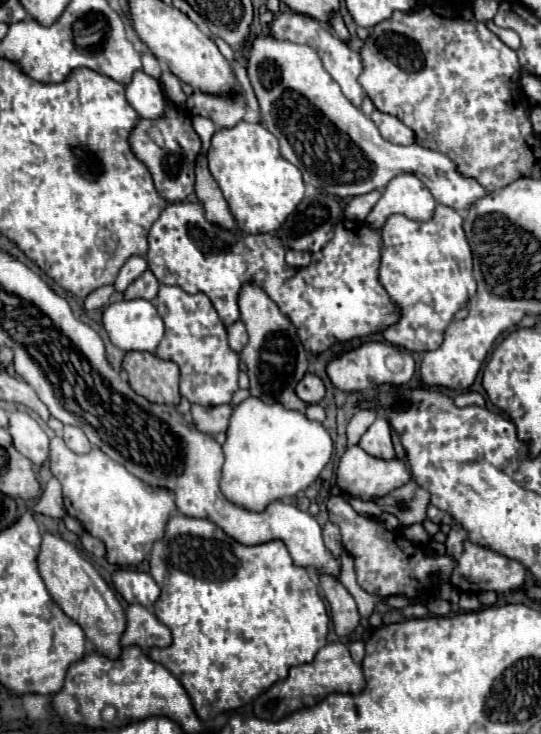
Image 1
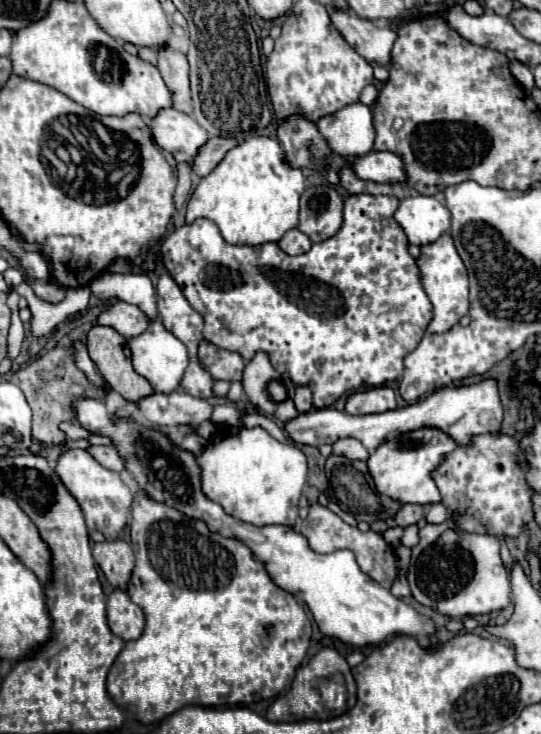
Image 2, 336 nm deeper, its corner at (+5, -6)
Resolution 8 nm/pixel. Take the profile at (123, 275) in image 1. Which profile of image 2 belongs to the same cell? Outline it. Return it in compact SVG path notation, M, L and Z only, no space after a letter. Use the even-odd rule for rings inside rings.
M105 272L97 280L93 280L89 288L103 302L115 298L115 300L123 300L123 302L139 306L149 318L153 318L157 314L155 288L153 288L147 274L139 274L139 272L111 274L111 272Z

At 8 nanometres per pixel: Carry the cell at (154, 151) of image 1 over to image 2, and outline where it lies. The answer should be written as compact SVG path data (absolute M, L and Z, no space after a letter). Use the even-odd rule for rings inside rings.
M209 138L207 144L203 144L203 148L199 148L199 156L195 156L193 160L193 172L199 178L205 178L227 154L227 150L231 150L233 146L237 146L239 142L235 138Z

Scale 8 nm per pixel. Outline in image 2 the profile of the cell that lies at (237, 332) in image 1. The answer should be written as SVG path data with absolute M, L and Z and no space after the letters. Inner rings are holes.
M203 342L199 346L199 358L215 380L241 380L245 360L237 352L229 352L209 342Z

